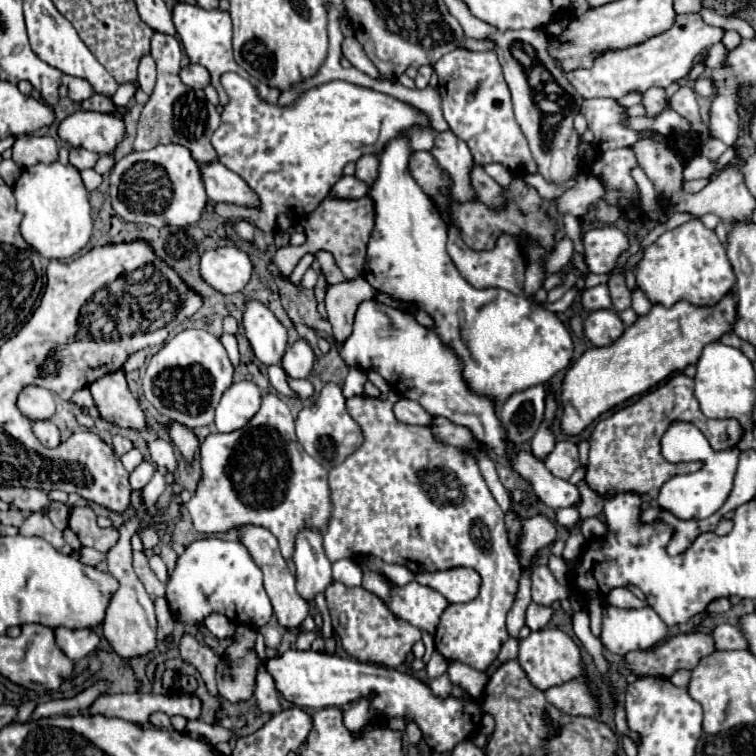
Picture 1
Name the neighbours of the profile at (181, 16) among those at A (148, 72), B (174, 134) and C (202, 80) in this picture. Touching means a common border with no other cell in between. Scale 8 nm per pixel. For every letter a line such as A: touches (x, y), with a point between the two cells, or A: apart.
A: apart
B: touches (180, 43)
C: touches (204, 67)

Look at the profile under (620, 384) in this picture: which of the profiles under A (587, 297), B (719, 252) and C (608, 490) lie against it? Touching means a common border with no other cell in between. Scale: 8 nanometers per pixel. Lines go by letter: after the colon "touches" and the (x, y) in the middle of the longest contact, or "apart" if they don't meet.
A: apart
B: touches (692, 303)
C: touches (671, 375)

